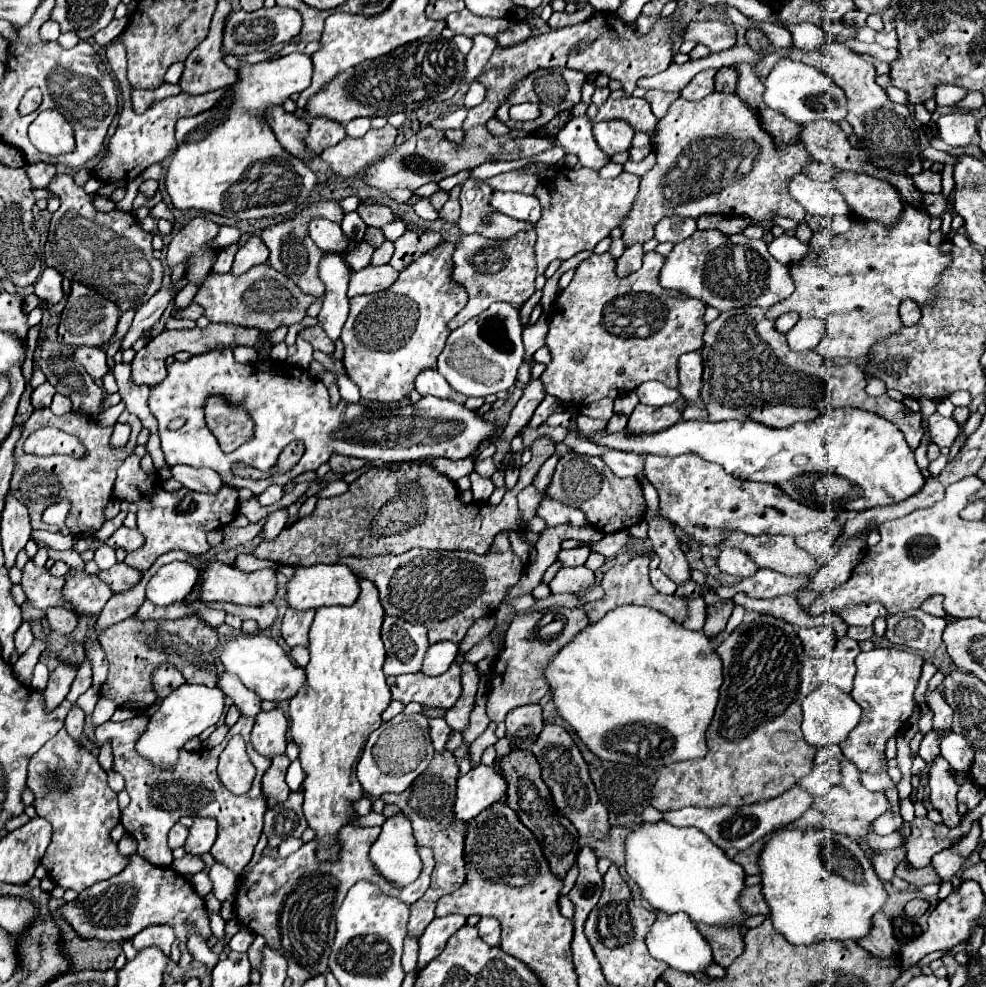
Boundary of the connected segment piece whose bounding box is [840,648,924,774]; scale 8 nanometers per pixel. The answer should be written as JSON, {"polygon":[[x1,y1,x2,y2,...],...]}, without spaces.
{"polygon":[[874,648,870,652,860,652,856,656,856,678,852,698,862,708,862,718,858,726,850,732,848,740,840,746,842,754,858,766,860,772,876,774,886,768,886,742,896,732,904,728,908,718,914,714,914,690,920,680,924,658,896,648]]}

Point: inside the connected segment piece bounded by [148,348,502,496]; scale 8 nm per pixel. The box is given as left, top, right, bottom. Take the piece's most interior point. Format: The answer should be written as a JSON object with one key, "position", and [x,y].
{"position":[286,403]}

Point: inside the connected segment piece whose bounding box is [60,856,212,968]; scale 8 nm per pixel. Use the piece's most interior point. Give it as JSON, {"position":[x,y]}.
{"position":[143,895]}

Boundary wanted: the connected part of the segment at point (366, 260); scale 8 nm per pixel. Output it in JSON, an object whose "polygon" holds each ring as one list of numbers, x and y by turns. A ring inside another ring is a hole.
{"polygon":[[360,242,360,244,356,244,356,248,352,248,346,254,346,260,348,260,352,270,360,270,360,268,366,268,370,264,372,252,374,252,374,248,368,242]]}

